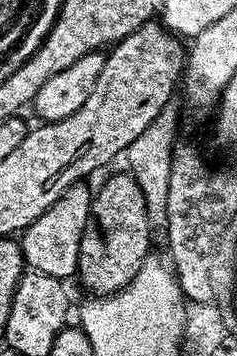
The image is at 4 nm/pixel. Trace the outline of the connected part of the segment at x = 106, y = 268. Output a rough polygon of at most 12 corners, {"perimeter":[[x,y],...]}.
{"perimeter":[[128,172],[96,190],[77,281],[132,284],[151,257],[148,208]]}

